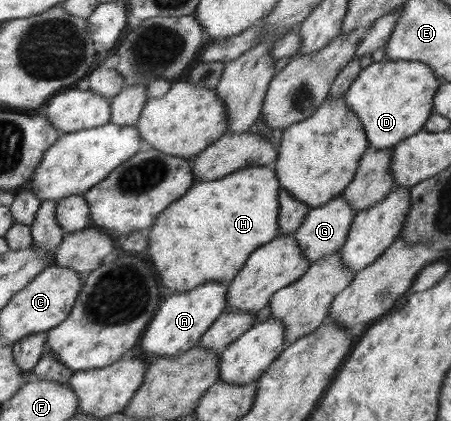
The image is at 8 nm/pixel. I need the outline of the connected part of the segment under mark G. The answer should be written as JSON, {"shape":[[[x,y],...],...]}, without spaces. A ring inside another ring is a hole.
{"shape":[[[343,194],[335,196],[333,201],[329,201],[323,206],[312,208],[307,213],[302,225],[291,234],[301,247],[302,253],[306,256],[306,260],[314,263],[332,252],[338,252],[345,244],[355,213],[356,211],[345,201]]]}

